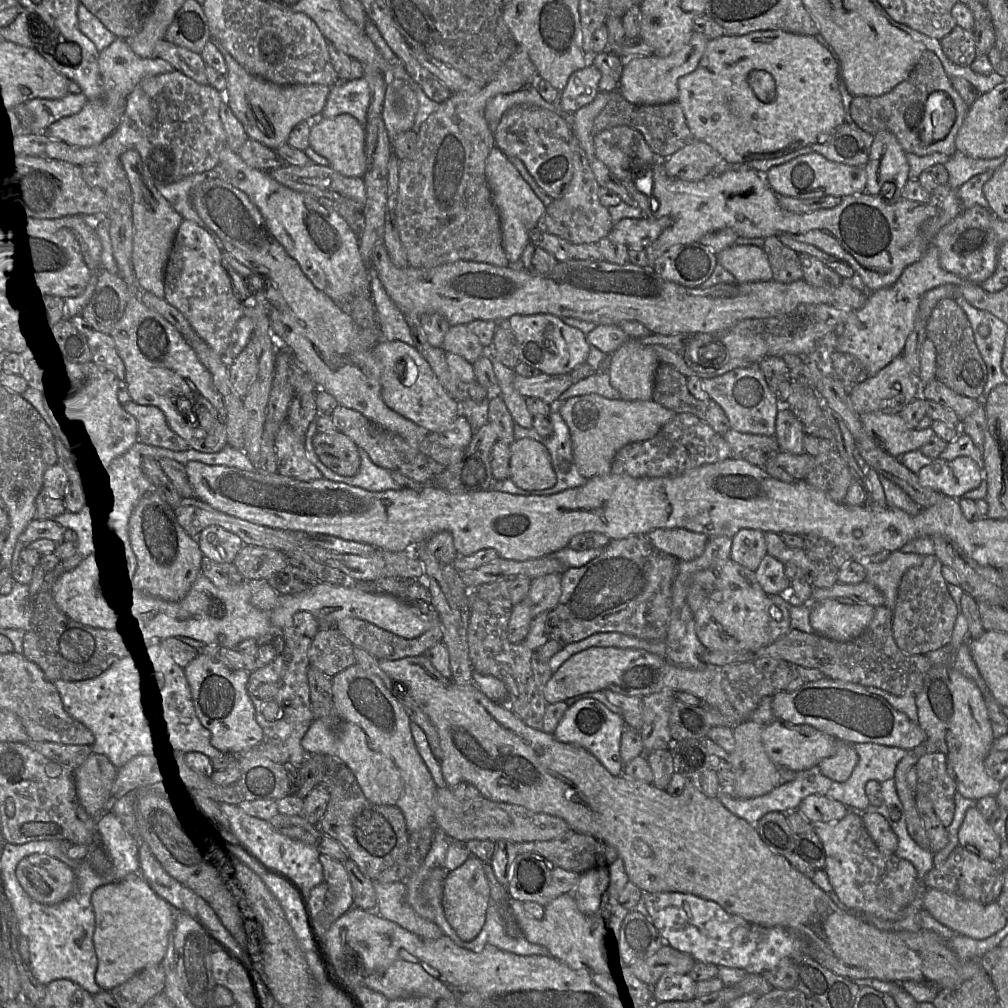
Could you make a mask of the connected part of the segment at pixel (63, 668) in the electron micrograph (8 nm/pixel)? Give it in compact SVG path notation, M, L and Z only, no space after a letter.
M75 554L70 558L59 561L53 570L45 574L42 589L34 601L34 610L30 626L24 635L22 654L26 659L37 664L44 672L46 678L51 682L56 680L82 681L99 676L120 654L128 637L128 635L121 630L84 625L67 616L56 605L52 596L52 586L54 582L62 574L76 568L82 560L83 558L79 554Z

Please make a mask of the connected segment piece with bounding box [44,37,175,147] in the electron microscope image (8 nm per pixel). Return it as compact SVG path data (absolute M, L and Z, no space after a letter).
M117 38L112 44L99 53L99 70L102 76L104 91L100 98L88 100L77 114L63 117L52 123L44 133L53 139L69 145L89 147L105 140L121 122L129 94L143 79L172 72L175 68L161 58L143 58L133 52L123 38Z

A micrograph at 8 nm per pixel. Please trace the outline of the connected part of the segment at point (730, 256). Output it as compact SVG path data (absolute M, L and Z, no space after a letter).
M734 244L717 255L717 263L740 283L773 280L768 257L761 247Z

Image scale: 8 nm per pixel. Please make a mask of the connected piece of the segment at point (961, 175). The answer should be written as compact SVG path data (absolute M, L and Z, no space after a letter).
M957 151L944 164L948 171L948 185L956 190L975 175L990 171L994 172L1005 161L1007 155L994 159L971 158Z

